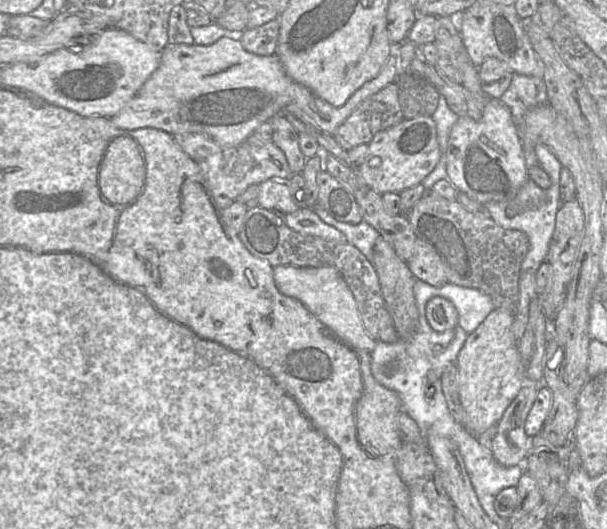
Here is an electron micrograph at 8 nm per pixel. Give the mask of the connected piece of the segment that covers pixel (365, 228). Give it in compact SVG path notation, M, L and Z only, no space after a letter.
M315 204L312 209L325 223L342 232L350 244L357 247L369 260L371 260L371 249L375 241L381 237L376 229L364 221L357 224L337 221L318 204Z

